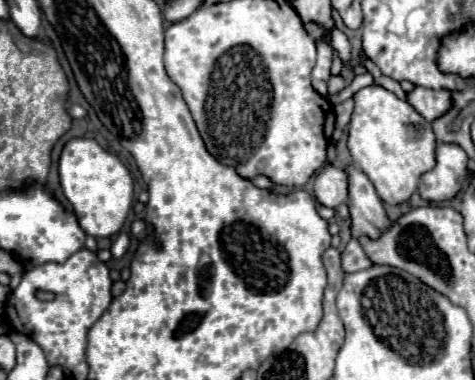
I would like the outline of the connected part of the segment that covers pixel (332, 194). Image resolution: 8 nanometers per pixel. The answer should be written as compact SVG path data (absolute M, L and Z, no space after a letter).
M325 165L315 177L313 191L321 205L331 209L339 207L347 201L347 173L339 167Z

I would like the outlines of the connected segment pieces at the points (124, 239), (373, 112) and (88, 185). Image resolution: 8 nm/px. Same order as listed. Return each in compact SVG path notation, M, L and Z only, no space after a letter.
M120 233L117 239L112 244L110 251L113 258L121 258L128 250L131 243L131 236L129 233Z
M381 85L363 87L353 93L353 113L349 121L347 147L353 163L371 179L377 195L389 203L399 205L415 191L419 177L435 165L435 135L431 123L425 121L407 101L397 99Z
M71 139L63 147L63 153L59 159L59 177L61 177L63 193L69 199L71 207L75 209L75 215L79 217L79 225L83 225L83 231L87 235L111 237L111 235L119 233L119 229L123 227L123 223L127 219L131 203L133 203L133 179L117 155L105 151L95 139Z

